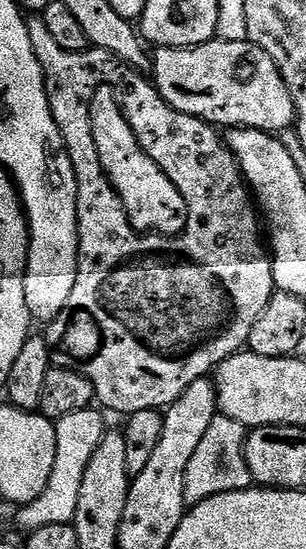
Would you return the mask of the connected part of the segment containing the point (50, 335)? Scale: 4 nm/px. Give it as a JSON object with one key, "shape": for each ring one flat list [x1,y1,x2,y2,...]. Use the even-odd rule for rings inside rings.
{"shape":[[29,16,27,22,30,43,44,72,50,111,74,167,78,203,78,275,66,307,51,318,52,326,46,330,52,364,58,369,78,371,90,379,96,401,105,410,113,409,123,415,151,409,167,410,190,383,208,377,227,357,233,357,247,346,258,315,266,311,266,303,270,303,273,293,277,292,272,258,262,240,262,221,253,194,225,138,216,134,219,133,217,126,170,107,151,80,146,81,139,72,133,72,110,51,95,47,83,53,62,51,50,35,43,16],[129,78,130,85,122,97,127,122,142,149,162,167,170,181,180,187,180,194,186,199,188,222,178,237,140,233,133,228,120,196,109,183,95,146,89,105,93,91,102,84,120,87]]}

